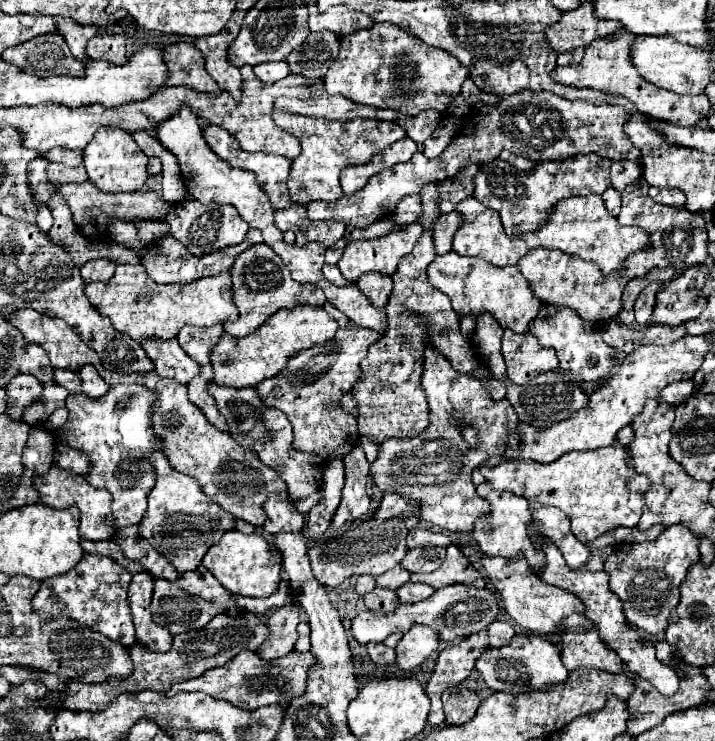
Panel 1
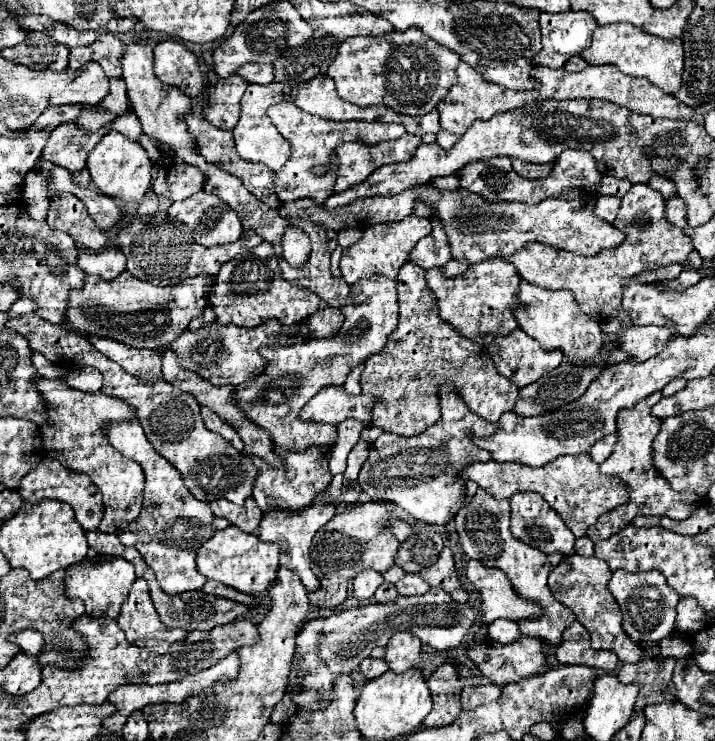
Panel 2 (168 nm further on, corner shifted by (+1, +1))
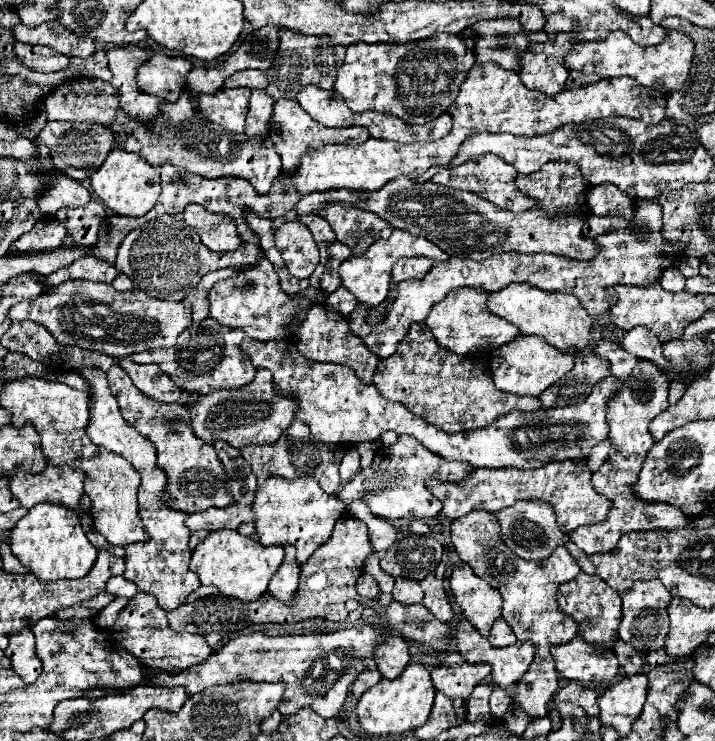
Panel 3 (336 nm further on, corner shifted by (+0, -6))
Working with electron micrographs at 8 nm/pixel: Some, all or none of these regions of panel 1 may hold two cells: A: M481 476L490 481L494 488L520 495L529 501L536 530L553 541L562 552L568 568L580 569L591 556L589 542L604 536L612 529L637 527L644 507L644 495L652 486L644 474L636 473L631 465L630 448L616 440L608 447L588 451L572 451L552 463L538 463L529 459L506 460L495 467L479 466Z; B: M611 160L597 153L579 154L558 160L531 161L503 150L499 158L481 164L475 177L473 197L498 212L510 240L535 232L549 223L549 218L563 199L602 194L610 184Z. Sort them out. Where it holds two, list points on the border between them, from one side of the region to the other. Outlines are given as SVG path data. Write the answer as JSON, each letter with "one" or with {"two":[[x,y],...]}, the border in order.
{"A":{"two":[[530,505],[532,503],[551,505],[561,510],[570,522],[571,531],[586,544]]},"B":{"two":[[499,158],[523,170],[527,170],[535,164]]}}

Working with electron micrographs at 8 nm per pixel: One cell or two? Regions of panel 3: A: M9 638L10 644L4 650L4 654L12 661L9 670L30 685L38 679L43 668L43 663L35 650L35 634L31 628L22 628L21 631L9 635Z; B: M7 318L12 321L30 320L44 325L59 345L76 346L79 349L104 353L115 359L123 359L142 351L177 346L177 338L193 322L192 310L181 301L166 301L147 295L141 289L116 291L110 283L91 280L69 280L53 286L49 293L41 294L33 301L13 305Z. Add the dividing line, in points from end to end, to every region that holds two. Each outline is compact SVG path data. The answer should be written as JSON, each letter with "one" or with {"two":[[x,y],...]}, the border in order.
{"A":"one","B":"one"}

